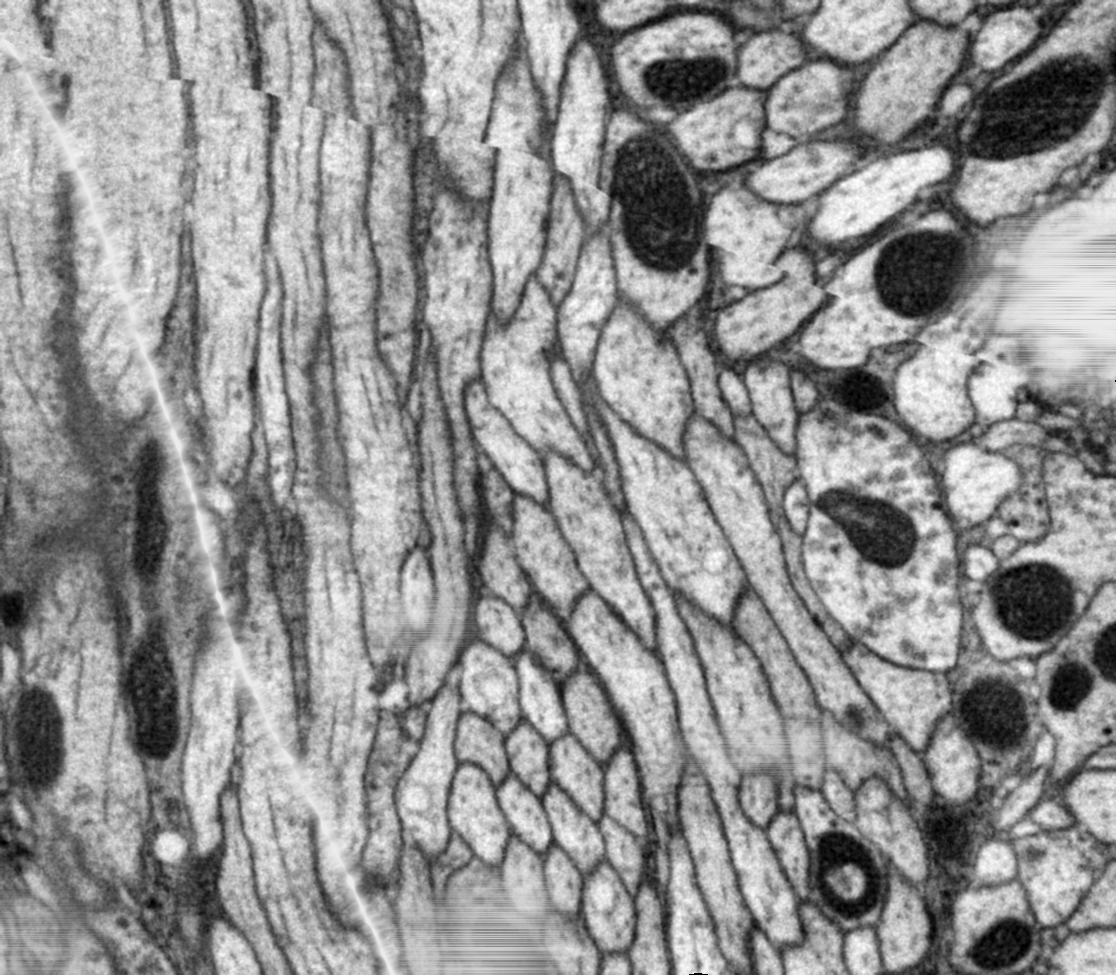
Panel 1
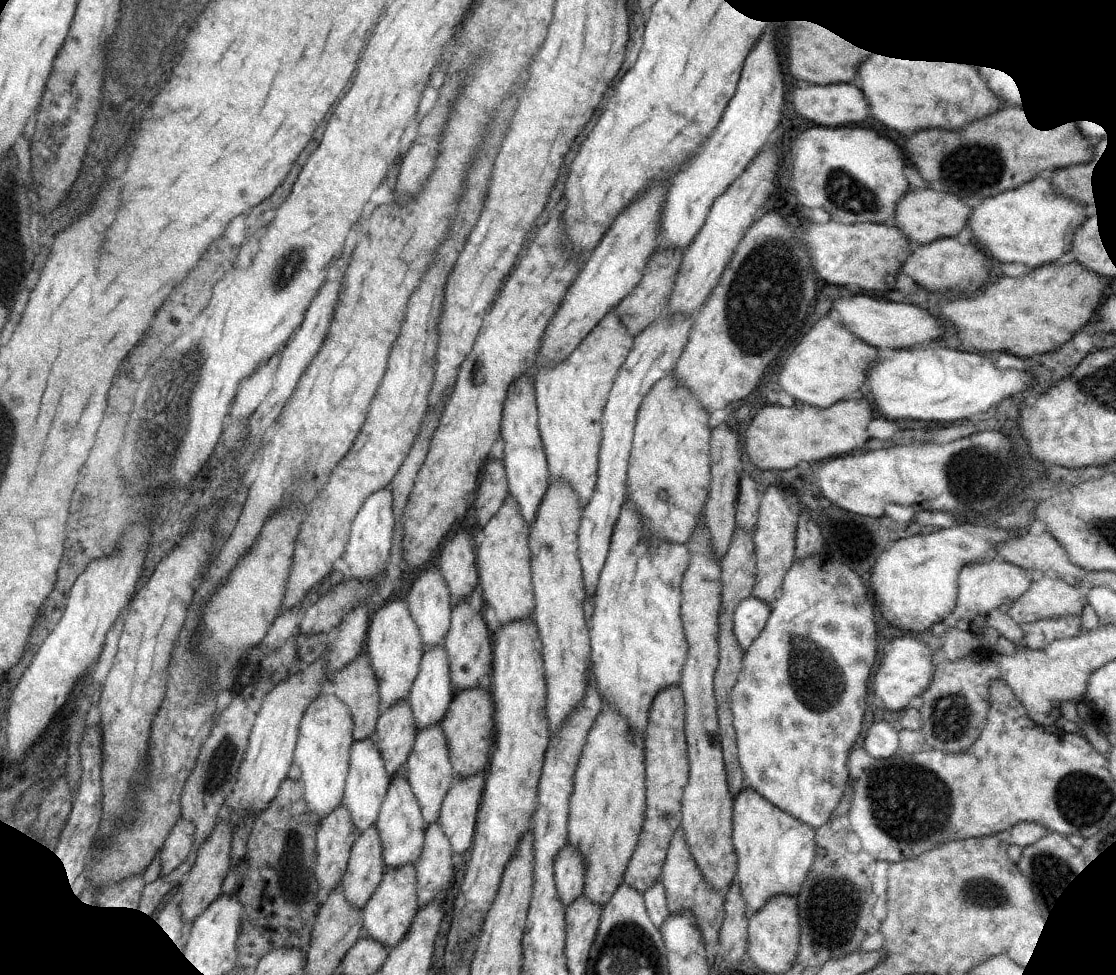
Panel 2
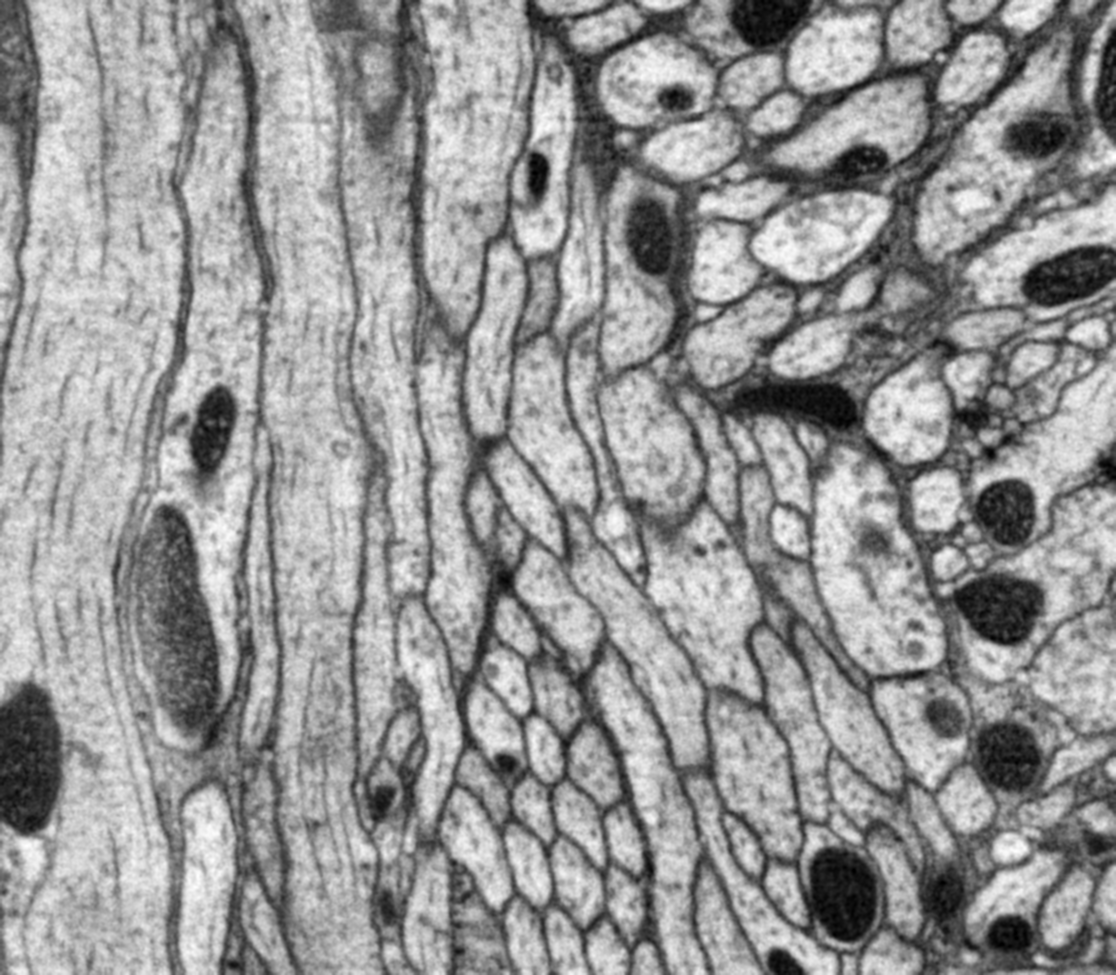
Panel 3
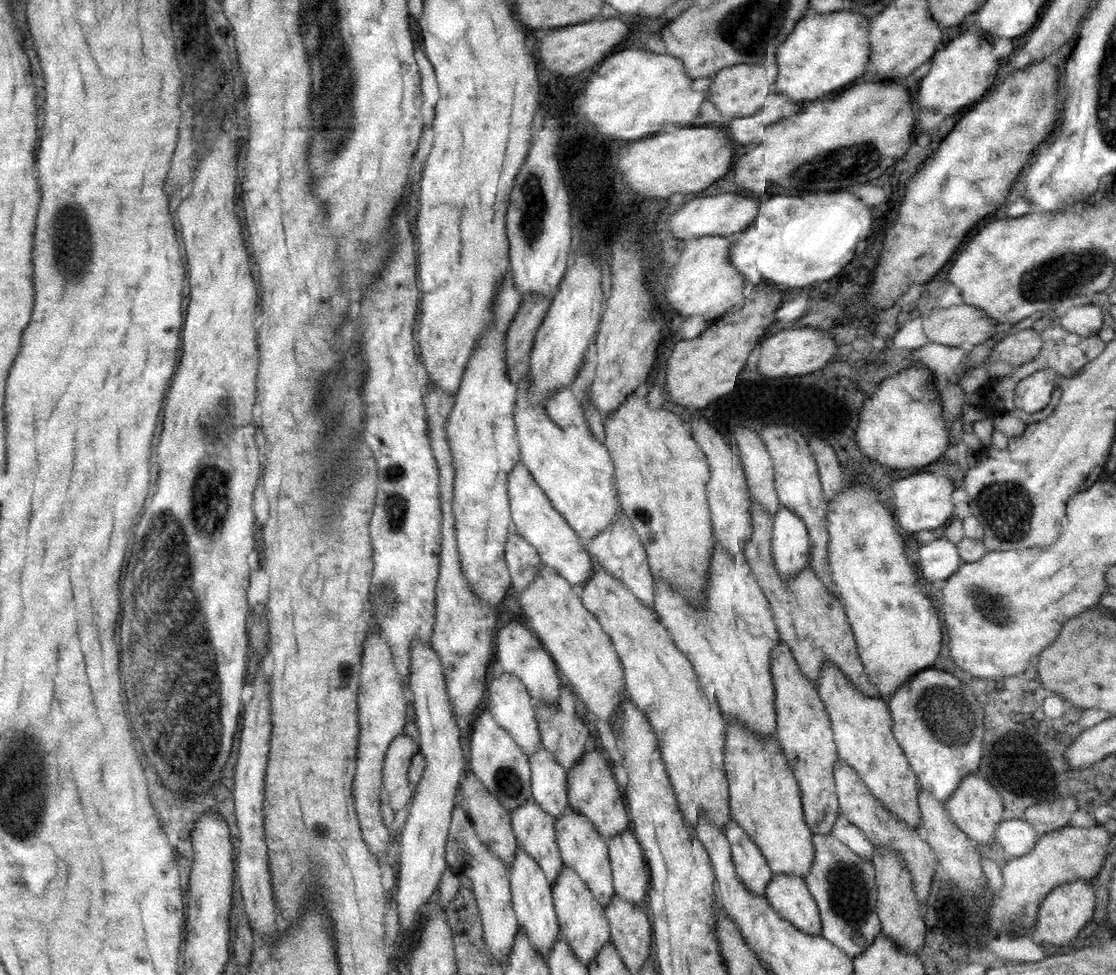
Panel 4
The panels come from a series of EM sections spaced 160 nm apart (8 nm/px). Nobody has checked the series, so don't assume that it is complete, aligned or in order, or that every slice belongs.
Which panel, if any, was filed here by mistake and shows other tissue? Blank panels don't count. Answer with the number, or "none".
none

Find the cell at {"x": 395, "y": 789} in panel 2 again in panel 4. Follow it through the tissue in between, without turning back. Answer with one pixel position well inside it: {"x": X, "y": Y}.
{"x": 583, "y": 924}

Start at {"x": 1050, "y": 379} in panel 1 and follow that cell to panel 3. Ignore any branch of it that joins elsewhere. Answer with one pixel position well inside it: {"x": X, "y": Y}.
{"x": 1031, "y": 358}

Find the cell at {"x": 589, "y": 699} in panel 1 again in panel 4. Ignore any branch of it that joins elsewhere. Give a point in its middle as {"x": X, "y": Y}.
{"x": 591, "y": 785}

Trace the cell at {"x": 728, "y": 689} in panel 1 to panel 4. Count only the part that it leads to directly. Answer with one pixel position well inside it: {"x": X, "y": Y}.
{"x": 764, "y": 799}

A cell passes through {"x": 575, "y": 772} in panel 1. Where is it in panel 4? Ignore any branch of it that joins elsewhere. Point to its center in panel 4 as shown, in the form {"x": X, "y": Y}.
{"x": 583, "y": 848}

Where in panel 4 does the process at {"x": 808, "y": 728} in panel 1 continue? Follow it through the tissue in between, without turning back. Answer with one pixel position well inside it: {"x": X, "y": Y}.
{"x": 803, "y": 729}

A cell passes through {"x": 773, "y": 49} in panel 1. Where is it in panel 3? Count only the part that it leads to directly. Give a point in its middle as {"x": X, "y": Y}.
{"x": 747, "y": 82}

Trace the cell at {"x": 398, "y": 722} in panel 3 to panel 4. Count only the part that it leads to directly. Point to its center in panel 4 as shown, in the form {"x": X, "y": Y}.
{"x": 395, "y": 786}

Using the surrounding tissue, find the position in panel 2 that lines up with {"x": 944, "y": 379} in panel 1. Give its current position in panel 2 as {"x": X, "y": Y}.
{"x": 945, "y": 570}

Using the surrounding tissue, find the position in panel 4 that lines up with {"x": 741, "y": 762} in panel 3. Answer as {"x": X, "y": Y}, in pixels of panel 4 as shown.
{"x": 742, "y": 755}

